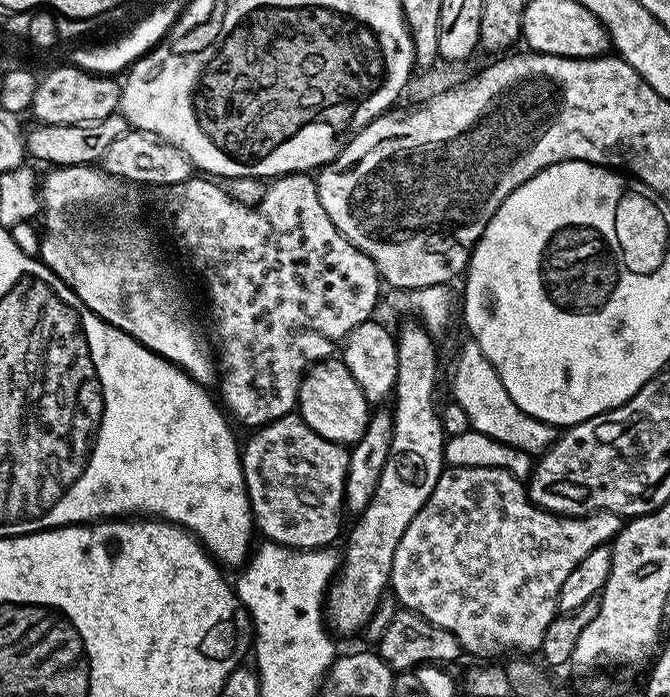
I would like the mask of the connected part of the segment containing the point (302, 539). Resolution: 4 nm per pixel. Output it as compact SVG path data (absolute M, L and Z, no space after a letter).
M298 414L283 416L272 424L255 429L248 441L243 441L240 465L244 471L244 487L252 507L255 527L265 541L284 548L327 548L335 545L340 532L340 519L346 516L344 487L348 473L349 449L310 430Z

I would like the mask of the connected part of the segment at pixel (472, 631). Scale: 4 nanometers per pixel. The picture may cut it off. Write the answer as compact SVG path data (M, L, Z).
M448 466L438 478L438 486L434 486L434 494L430 494L430 498L426 498L426 506L422 506L422 510L418 510L418 514L414 514L414 522L410 522L410 526L406 526L406 534L402 534L402 542L398 542L398 550L394 550L390 592L401 609L426 618L426 622L430 622L442 630L450 630L450 634L454 634L454 638L458 638L461 649L465 653L496 652L499 648L517 648L520 651L517 653L532 654L528 652L535 653L540 649L542 634L546 634L546 626L550 626L550 622L558 614L562 582L566 582L566 577L572 573L574 566L578 566L578 562L582 562L582 558L586 558L586 554L590 554L590 550L605 547L609 542L615 540L621 527L622 517L613 512L592 512L589 516L555 516L553 512L539 508L529 498L528 489L521 480L504 469Z

